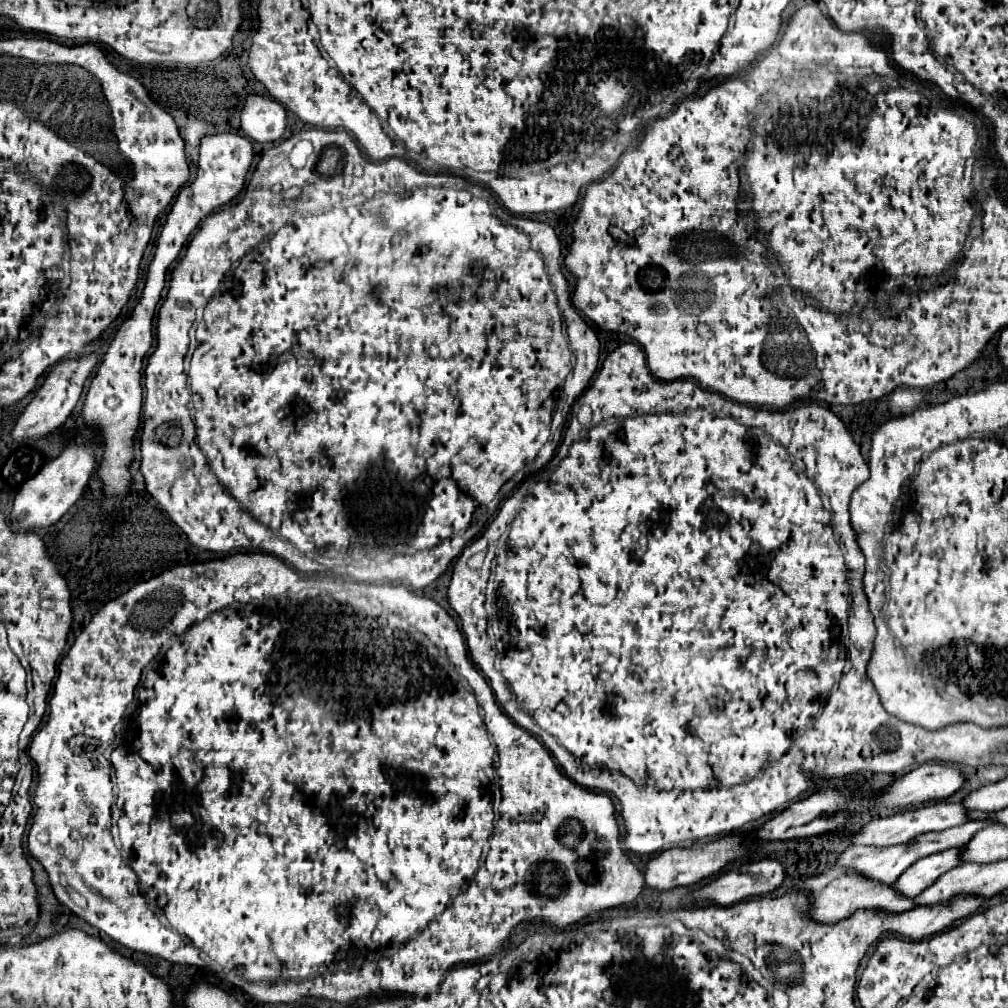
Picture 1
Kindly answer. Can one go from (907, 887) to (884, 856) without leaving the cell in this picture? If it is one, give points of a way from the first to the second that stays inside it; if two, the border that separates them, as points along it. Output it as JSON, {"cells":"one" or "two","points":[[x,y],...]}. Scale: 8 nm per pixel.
{"cells":"two","points":[[891,886],[918,859],[923,859],[928,855],[935,855],[948,849],[961,848]]}

